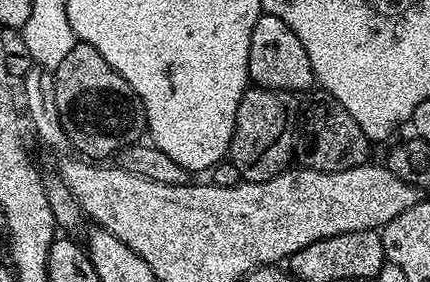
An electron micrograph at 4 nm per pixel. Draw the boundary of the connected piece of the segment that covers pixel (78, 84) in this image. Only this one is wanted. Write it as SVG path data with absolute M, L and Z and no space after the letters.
M77 41L76 46L70 48L70 52L66 52L66 60L62 60L62 64L54 67L54 77L58 116L68 134L71 149L80 153L77 155L88 160L108 160L111 159L108 158L111 154L112 157L119 155L121 150L137 145L141 141L140 133L143 135L146 130L144 106L140 103L134 88L130 88L130 84L126 84L123 76L114 68L110 68L110 64L106 64L98 48Z

